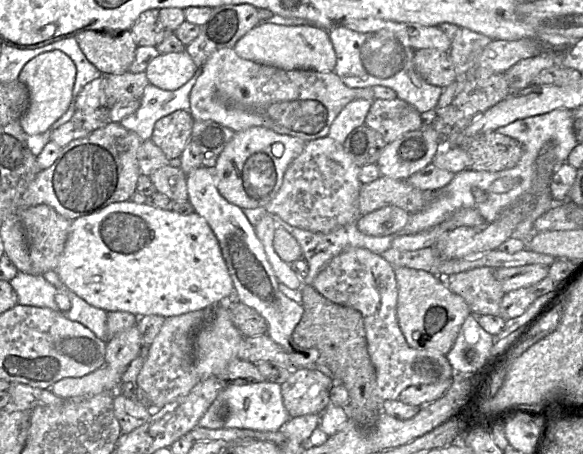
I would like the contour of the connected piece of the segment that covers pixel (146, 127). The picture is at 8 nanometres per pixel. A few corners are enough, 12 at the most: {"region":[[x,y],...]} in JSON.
{"region":[[202,73],[169,91],[148,84],[139,108],[119,123],[150,140],[155,123],[190,113],[190,91]]}

